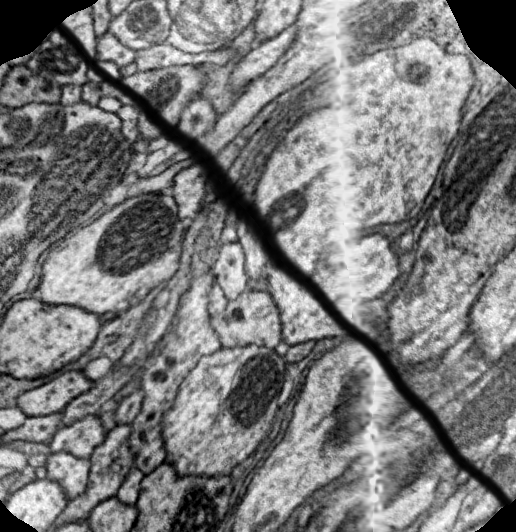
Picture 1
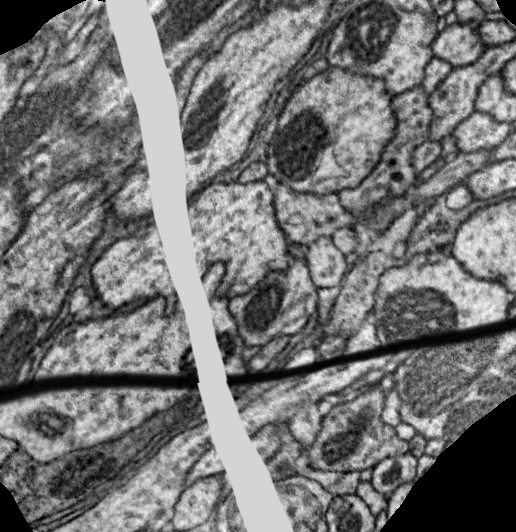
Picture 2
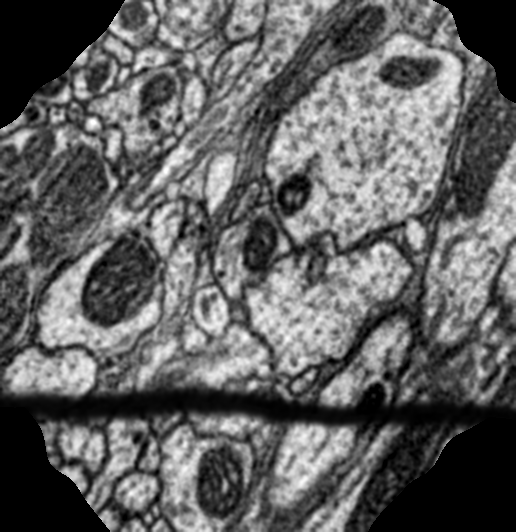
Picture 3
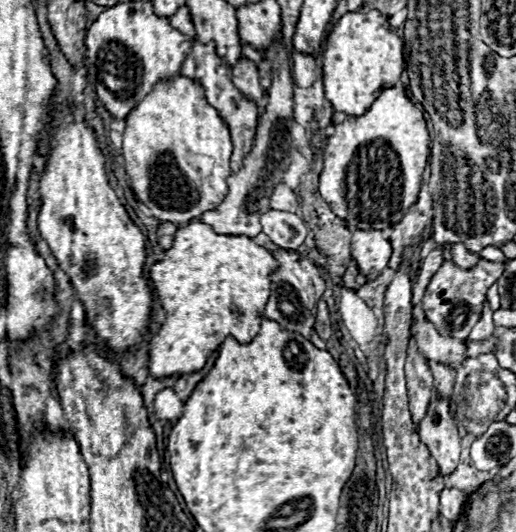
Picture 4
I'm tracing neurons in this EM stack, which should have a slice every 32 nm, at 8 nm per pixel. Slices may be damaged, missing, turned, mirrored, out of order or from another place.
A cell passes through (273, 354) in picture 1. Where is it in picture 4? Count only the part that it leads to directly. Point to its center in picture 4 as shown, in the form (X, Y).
(178, 153)

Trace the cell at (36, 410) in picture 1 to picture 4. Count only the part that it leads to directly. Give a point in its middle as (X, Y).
(319, 5)

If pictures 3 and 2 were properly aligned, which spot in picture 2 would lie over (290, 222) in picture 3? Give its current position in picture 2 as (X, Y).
(222, 327)

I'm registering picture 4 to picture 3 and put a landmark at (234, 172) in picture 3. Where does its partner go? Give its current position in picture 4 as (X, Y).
(349, 329)

